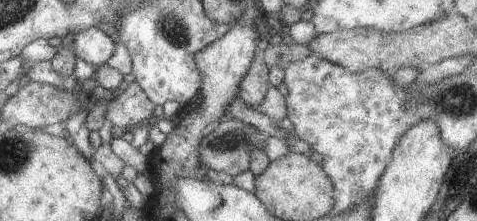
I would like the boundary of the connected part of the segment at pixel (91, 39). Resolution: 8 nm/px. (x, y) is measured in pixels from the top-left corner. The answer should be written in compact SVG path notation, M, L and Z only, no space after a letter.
M94 26L75 34L72 46L76 58L98 67L107 63L116 47L109 35Z

